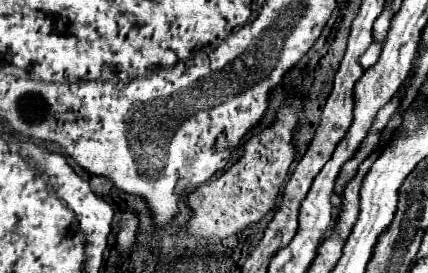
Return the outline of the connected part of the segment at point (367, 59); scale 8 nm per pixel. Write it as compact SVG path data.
M372 43L370 45L370 49L366 49L366 53L360 57L360 67L366 71L366 69L370 69L372 65L376 65L376 61L380 59L380 49L382 49L382 45L376 45L376 43Z

